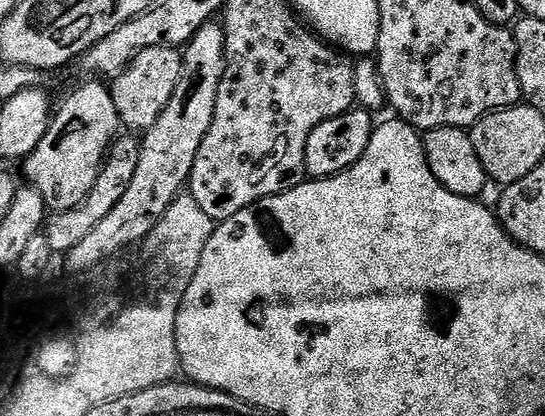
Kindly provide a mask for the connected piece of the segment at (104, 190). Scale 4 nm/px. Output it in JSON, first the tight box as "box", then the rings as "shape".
{"box":[44,137,141,255],"shape":[[[119,137],[111,145],[106,161],[102,163],[102,171],[98,173],[96,184],[92,184],[92,192],[88,192],[86,199],[76,208],[55,213],[45,223],[44,233],[50,249],[55,255],[65,255],[68,250],[75,248],[76,244],[80,243],[80,240],[83,240],[92,228],[95,228],[112,212],[116,204],[120,203],[120,198],[124,196],[124,192],[128,191],[128,184],[131,184],[132,176],[135,175],[136,166],[140,161],[141,145],[137,137],[126,137],[130,138]]]}

